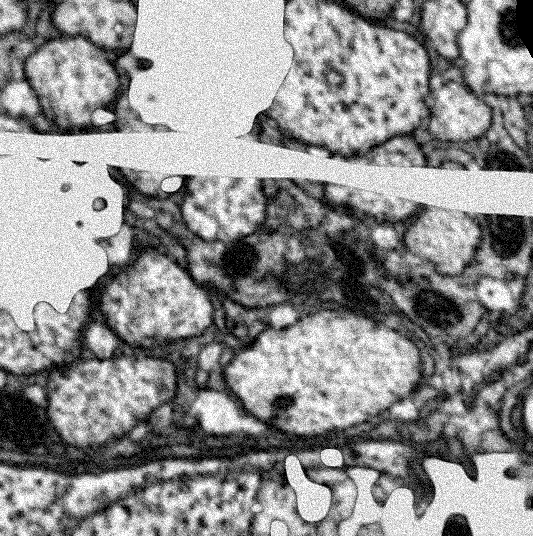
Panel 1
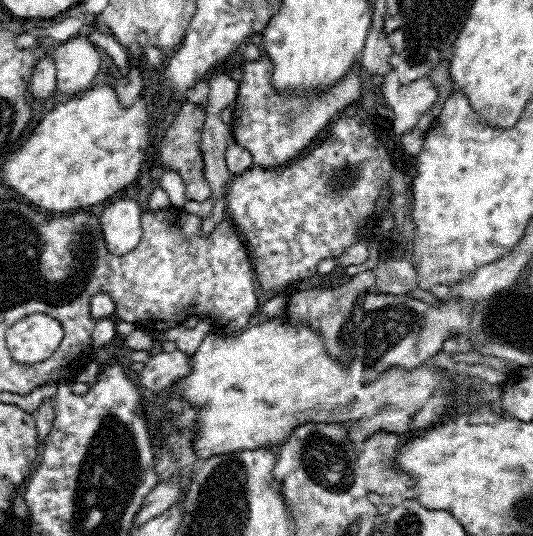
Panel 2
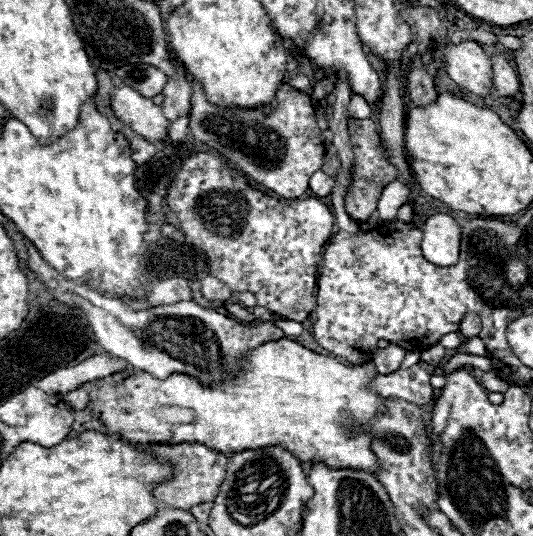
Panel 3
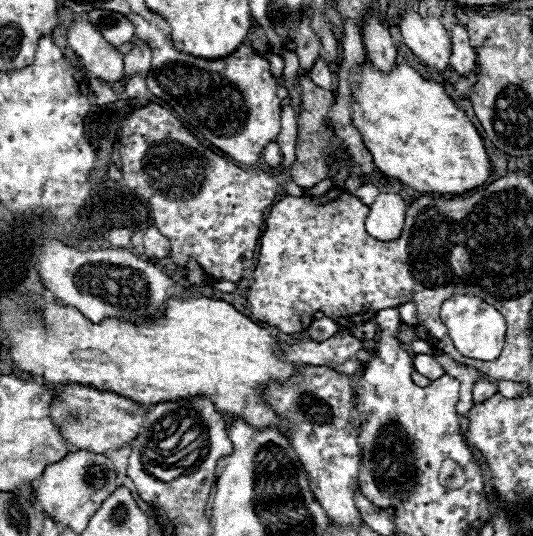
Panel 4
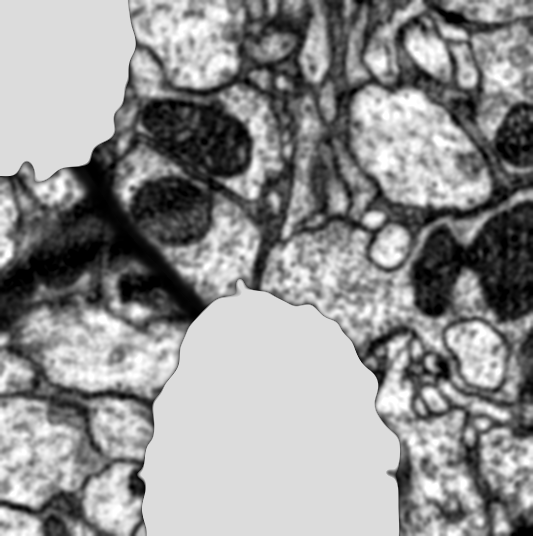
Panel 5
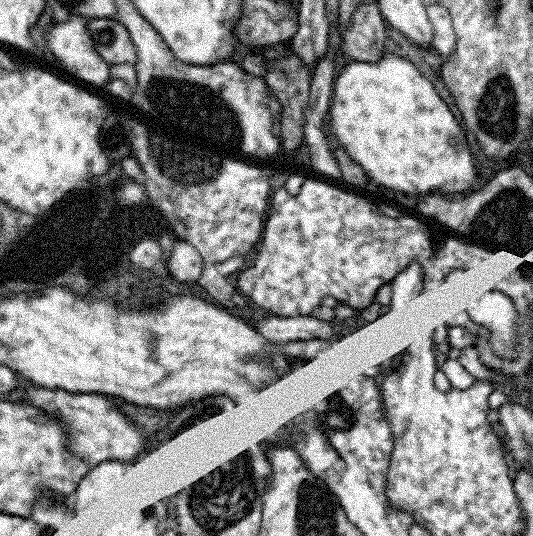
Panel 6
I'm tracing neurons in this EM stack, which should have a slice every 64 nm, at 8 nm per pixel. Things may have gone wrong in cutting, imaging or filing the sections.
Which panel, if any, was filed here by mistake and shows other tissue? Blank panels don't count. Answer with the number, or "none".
1

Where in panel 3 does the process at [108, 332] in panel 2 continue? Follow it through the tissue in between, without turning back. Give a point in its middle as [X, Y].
[474, 346]

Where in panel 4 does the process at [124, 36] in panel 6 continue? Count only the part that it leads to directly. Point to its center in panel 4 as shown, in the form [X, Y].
[114, 26]

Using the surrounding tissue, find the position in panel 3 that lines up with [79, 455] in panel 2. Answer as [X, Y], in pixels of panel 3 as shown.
[505, 465]

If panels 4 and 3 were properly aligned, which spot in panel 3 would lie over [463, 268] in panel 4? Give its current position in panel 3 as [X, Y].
[521, 282]

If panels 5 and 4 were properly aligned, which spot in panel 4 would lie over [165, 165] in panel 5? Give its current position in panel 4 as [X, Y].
[169, 124]

